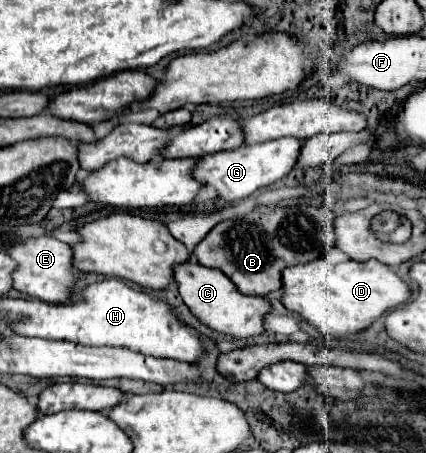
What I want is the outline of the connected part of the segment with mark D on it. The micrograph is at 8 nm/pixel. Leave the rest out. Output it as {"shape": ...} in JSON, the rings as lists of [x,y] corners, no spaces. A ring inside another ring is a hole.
{"shape":[[[324,256],[314,262],[290,266],[282,272],[282,304],[314,324],[326,336],[346,336],[368,328],[378,316],[404,304],[410,298],[410,288],[396,272],[378,260],[356,262],[348,260],[332,264]]]}

